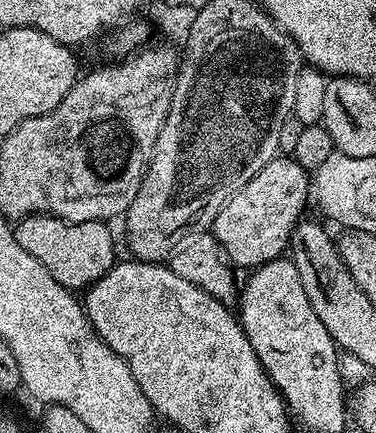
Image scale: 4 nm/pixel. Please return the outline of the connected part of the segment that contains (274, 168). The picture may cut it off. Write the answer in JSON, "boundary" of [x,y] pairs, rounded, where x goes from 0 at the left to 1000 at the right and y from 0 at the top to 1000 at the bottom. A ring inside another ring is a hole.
{"boundary":[[[737,360],[588,480],[572,501],[566,538],[593,584],[628,617],[702,614],[761,580],[753,575],[763,557],[779,550],[809,501],[816,446],[832,439],[830,413],[824,420],[816,411],[824,411],[822,395],[774,360]]]}

